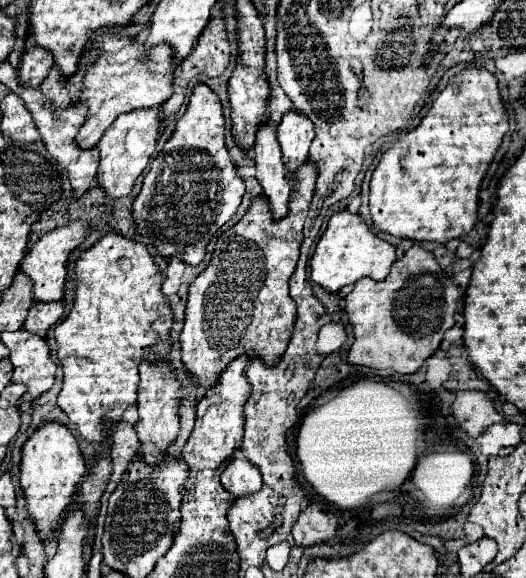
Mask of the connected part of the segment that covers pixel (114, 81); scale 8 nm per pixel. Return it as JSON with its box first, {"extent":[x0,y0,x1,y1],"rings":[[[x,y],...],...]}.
{"extent":[77,31,181,149],"rings":[[[110,31],[101,33],[99,40],[102,43],[101,55],[87,69],[87,75],[83,79],[83,93],[79,99],[79,103],[85,103],[89,107],[87,121],[77,135],[77,143],[81,149],[95,147],[105,129],[121,113],[163,105],[173,93],[173,73],[181,65],[181,61],[175,59],[173,49],[165,43],[145,49],[143,39],[125,37]]]}

